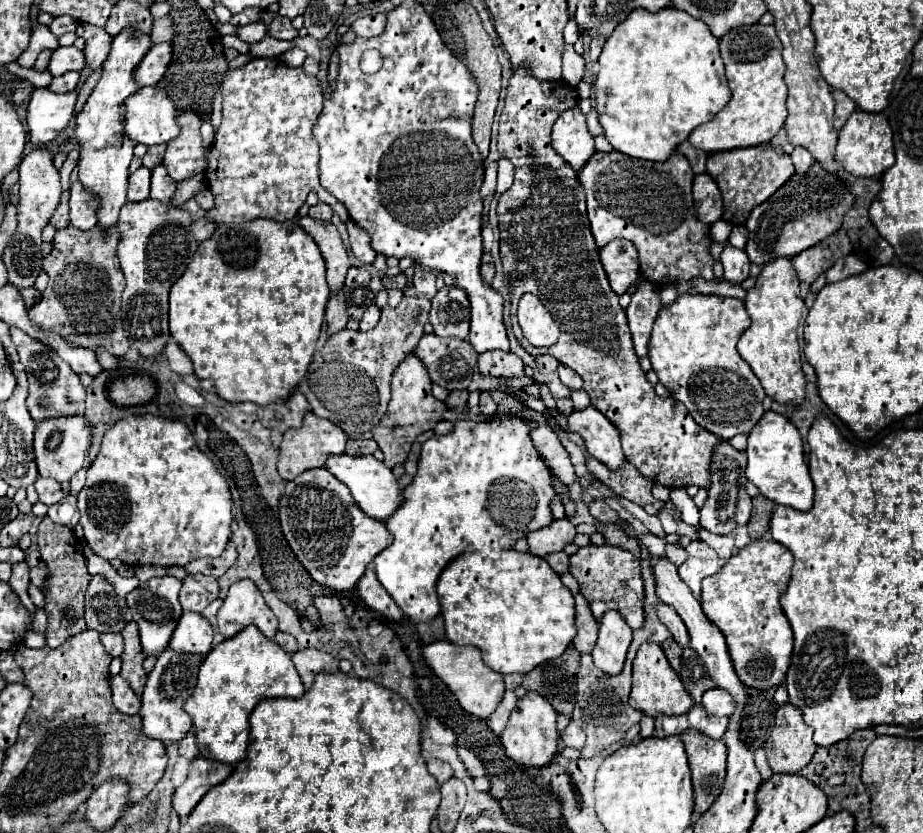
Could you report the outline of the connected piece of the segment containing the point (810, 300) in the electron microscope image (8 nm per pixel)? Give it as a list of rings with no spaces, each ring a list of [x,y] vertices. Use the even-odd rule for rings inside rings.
[[[822,274],[822,276],[820,276],[820,278],[818,278],[818,280],[816,280],[816,282],[814,282],[812,286],[810,286],[810,292],[808,292],[808,296],[806,296],[806,300],[804,300],[808,308],[810,308],[812,304],[814,304],[814,300],[816,300],[816,296],[818,296],[818,292],[820,292],[820,290],[822,290],[824,286],[826,286],[826,276]]]

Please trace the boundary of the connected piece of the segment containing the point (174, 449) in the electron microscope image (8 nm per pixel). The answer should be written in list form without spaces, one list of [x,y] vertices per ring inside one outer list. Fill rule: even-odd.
[[[154,414],[126,416],[118,420],[104,436],[102,448],[88,468],[86,486],[78,494],[80,526],[92,552],[100,558],[118,558],[128,566],[186,566],[204,556],[224,552],[230,538],[232,498],[230,488],[216,466],[198,450],[188,426]]]

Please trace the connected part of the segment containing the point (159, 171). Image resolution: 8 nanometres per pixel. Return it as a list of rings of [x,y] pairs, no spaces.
[[[160,164],[152,170],[152,192],[150,192],[150,198],[156,198],[160,202],[166,202],[168,206],[170,204],[170,198],[174,196],[176,192],[176,186],[174,186],[174,180],[168,178],[166,174],[166,168]]]

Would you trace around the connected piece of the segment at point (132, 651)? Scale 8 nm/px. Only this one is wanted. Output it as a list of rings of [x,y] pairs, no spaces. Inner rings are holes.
[[[128,622],[122,630],[124,636],[124,654],[122,654],[122,672],[120,676],[132,686],[132,690],[140,696],[144,692],[144,682],[146,682],[146,672],[142,668],[144,662],[144,652],[138,636],[138,624]]]

